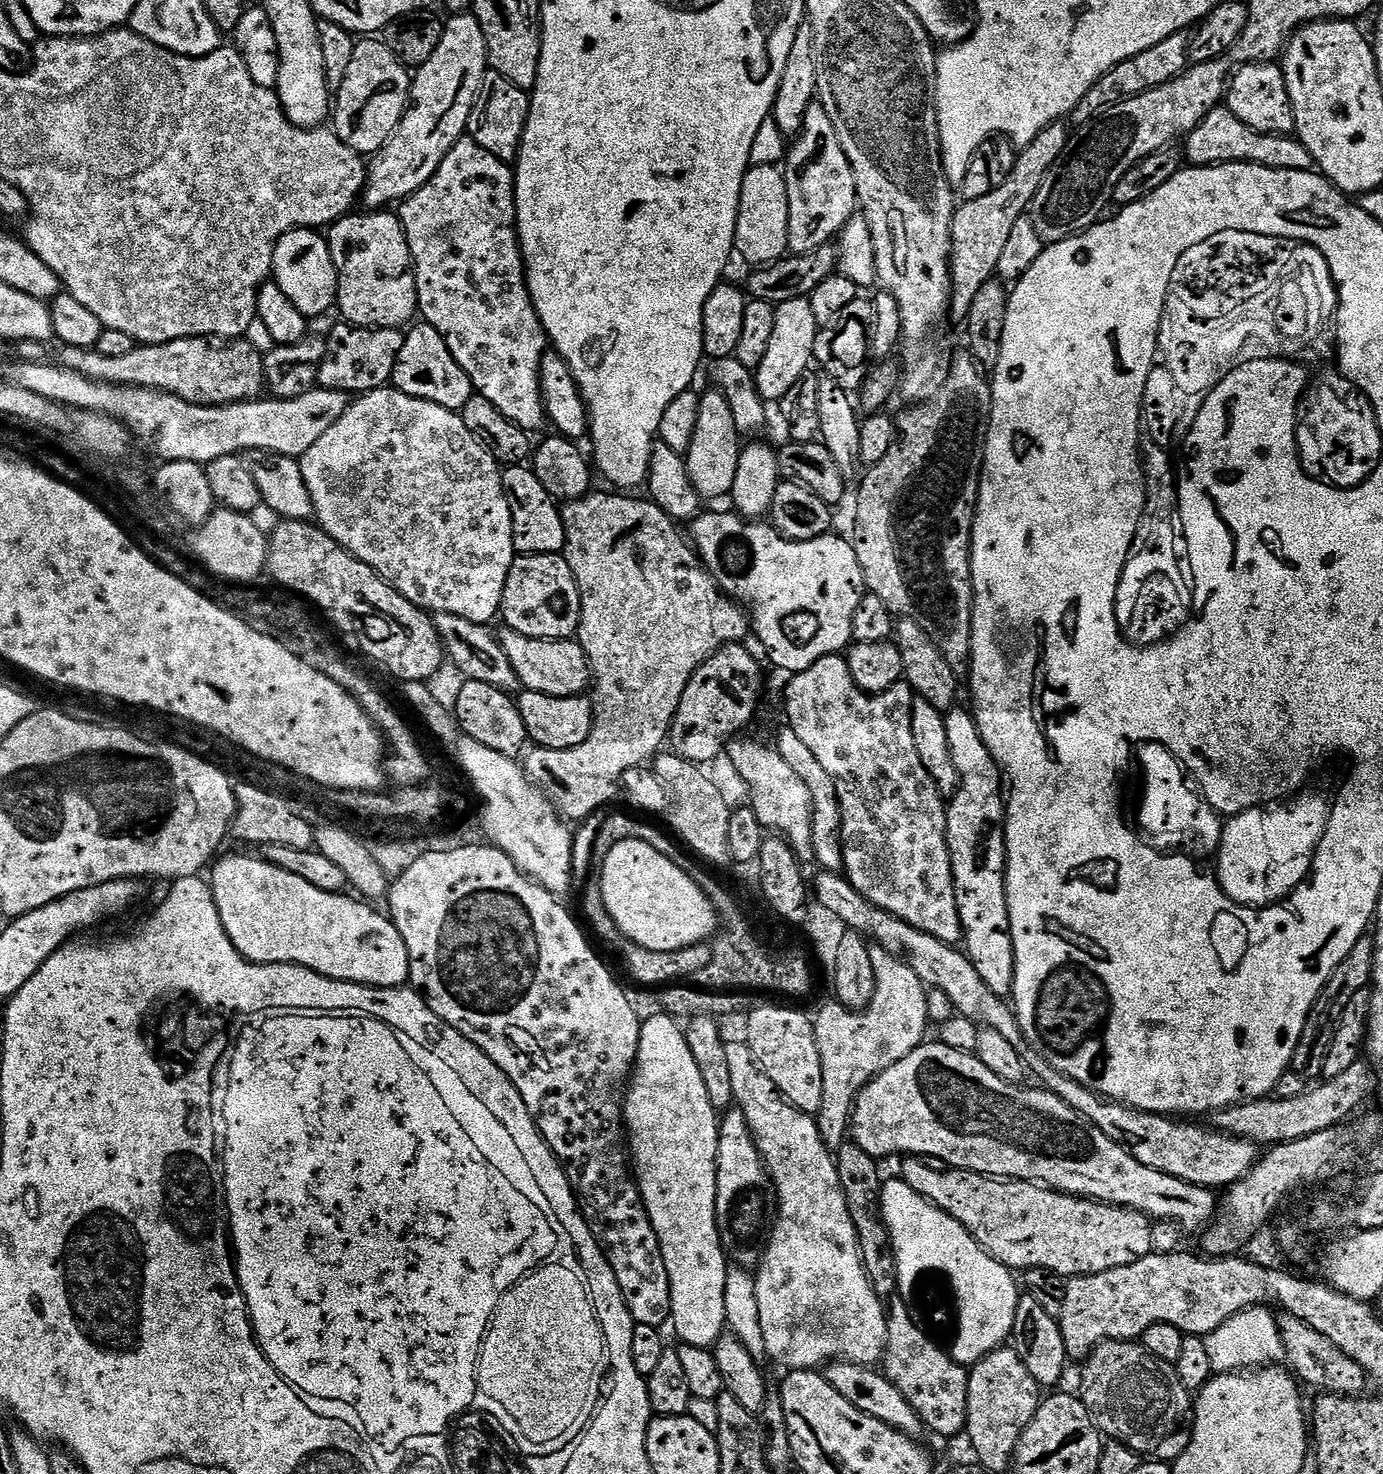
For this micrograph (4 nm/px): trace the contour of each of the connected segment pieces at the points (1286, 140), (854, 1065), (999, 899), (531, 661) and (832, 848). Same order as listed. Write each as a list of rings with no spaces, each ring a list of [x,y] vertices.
[[[1227,106],[1210,110],[1210,114],[1202,118],[1200,125],[1188,133],[1183,141],[1182,151],[1187,163],[1194,168],[1209,168],[1215,164],[1261,164],[1274,170],[1298,170],[1299,172],[1311,172],[1316,168],[1310,150],[1306,150],[1306,146],[1302,146],[1299,139],[1292,136],[1271,136],[1262,134],[1258,130],[1250,130],[1250,126],[1246,126],[1246,122],[1239,120]]]
[[[879,946],[870,947],[870,962],[874,962],[876,989],[868,1009],[865,1012],[852,1012],[838,1002],[831,1002],[832,1004],[826,1005],[817,1016],[814,1016],[812,1025],[814,1038],[818,1042],[818,1058],[822,1062],[822,1106],[820,1111],[815,1113],[814,1119],[822,1134],[822,1142],[830,1150],[842,1147],[846,1142],[852,1123],[852,1110],[861,1090],[878,1074],[894,1066],[894,1062],[902,1062],[906,1054],[925,1043],[927,1036],[924,1035],[927,1034],[928,1028],[930,1029],[929,989],[920,981],[918,974],[914,974],[910,966],[895,960],[886,949]]]
[[[957,706],[947,713],[944,717],[946,722],[946,739],[950,741],[950,754],[954,758],[954,767],[958,769],[958,778],[960,785],[956,788],[956,793],[950,797],[948,809],[948,848],[952,852],[952,869],[954,870],[954,894],[958,902],[958,918],[960,925],[964,927],[964,939],[962,941],[963,951],[970,958],[970,962],[974,966],[974,970],[978,970],[978,974],[982,977],[982,982],[986,982],[986,986],[990,986],[990,990],[994,990],[996,996],[1005,998],[1011,997],[1012,987],[1014,986],[1014,942],[1012,941],[1012,931],[1010,930],[1010,910],[1008,909],[1008,899],[1006,898],[1006,882],[1004,874],[1008,871],[1008,844],[1004,840],[1004,821],[1006,819],[1006,788],[1000,785],[1002,781],[1002,773],[1000,767],[996,765],[996,759],[990,754],[990,750],[986,746],[986,742],[982,738],[980,728],[976,724],[975,715],[971,711],[968,712],[963,706]]]
[[[505,627],[503,631],[504,633],[499,633],[498,639],[506,650],[506,656],[510,658],[510,666],[514,666],[521,689],[538,694],[550,694],[558,698],[579,696],[589,691],[588,655],[575,639],[539,640],[526,634],[518,634],[510,627]]]
[[[787,726],[781,728],[780,737],[774,741],[776,752],[782,754],[782,759],[798,773],[798,778],[802,778],[802,782],[806,782],[806,786],[810,786],[812,813],[814,814],[812,825],[814,826],[814,842],[816,843],[815,863],[821,864],[819,867],[825,872],[839,873],[844,866],[842,839],[844,811],[840,809],[836,783],[834,778],[830,778],[830,774],[826,774],[826,769],[820,765],[818,758],[814,758],[812,751],[807,748],[806,742],[802,742],[802,738],[798,738],[798,734],[794,734],[792,728]]]

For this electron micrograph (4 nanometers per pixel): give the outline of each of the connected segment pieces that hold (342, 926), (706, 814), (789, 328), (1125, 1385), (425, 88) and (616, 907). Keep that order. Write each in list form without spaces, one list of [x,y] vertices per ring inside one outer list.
[[[223,856],[210,868],[212,897],[230,942],[234,942],[237,950],[252,964],[301,964],[332,980],[366,984],[369,988],[398,988],[409,983],[410,958],[406,942],[402,942],[402,934],[398,934],[396,925],[385,913],[383,916],[375,912],[372,909],[375,907],[359,899],[351,900],[348,894],[318,890],[318,886],[310,886],[306,878],[282,870],[266,858]]]
[[[671,750],[661,751],[655,757],[654,771],[668,791],[670,813],[672,812],[671,831],[677,837],[680,835],[697,852],[695,855],[701,861],[709,865],[729,863],[728,835],[733,809],[728,808],[728,800],[720,793],[719,786],[704,773],[707,771],[701,765],[692,764]]]
[[[790,298],[790,302],[782,302],[776,305],[774,334],[770,338],[770,347],[766,349],[766,358],[762,358],[760,365],[754,369],[756,385],[760,391],[760,397],[765,402],[772,402],[772,400],[773,402],[779,402],[783,400],[784,396],[790,394],[793,386],[809,371],[808,363],[811,365],[814,360],[817,331],[818,325],[814,318],[814,309],[810,306],[807,298]]]
[[[1108,1340],[1094,1349],[1087,1360],[1083,1361],[1084,1373],[1080,1376],[1078,1395],[1086,1410],[1092,1416],[1096,1427],[1108,1440],[1117,1440],[1119,1444],[1130,1446],[1136,1452],[1147,1453],[1147,1448],[1156,1448],[1176,1428],[1180,1420],[1180,1408],[1189,1407],[1190,1400],[1182,1394],[1180,1379],[1175,1367],[1163,1364],[1154,1354],[1144,1349],[1143,1343],[1130,1340]]]
[[[452,14],[447,17],[442,42],[430,54],[430,62],[415,69],[408,111],[388,143],[371,157],[366,168],[362,204],[368,210],[384,210],[412,196],[442,166],[446,154],[470,128],[472,107],[480,96],[484,78],[490,71],[486,34],[474,14]]]
[[[623,840],[612,845],[602,856],[604,869],[600,872],[598,891],[604,900],[604,909],[608,911],[608,916],[620,935],[651,952],[677,952],[683,948],[693,948],[695,944],[711,940],[718,932],[718,913],[712,899],[672,858],[671,855],[650,846],[647,840]]]

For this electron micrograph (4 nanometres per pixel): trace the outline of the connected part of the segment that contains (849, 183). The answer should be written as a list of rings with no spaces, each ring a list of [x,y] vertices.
[[[813,102],[806,110],[804,125],[787,149],[787,164],[783,173],[790,198],[788,252],[804,256],[810,250],[818,250],[818,246],[835,241],[858,212],[854,170],[846,150],[842,150],[830,114],[826,114],[819,102]]]

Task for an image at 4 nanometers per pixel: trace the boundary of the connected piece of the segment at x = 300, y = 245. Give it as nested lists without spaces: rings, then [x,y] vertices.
[[[296,228],[276,244],[272,259],[274,282],[298,306],[303,316],[315,318],[323,312],[333,311],[336,304],[336,267],[328,249],[328,241],[319,231]]]

